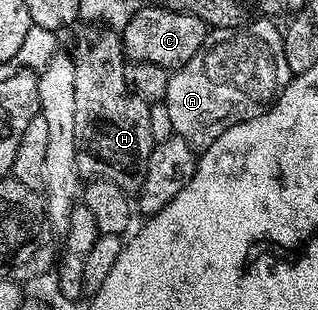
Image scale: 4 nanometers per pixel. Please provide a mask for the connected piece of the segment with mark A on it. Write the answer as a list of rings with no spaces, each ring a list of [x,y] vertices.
[[[256,19],[244,27],[217,27],[209,30],[198,53],[194,53],[194,57],[190,57],[184,67],[177,67],[169,74],[162,105],[170,113],[170,125],[179,138],[191,143],[193,148],[203,149],[226,133],[226,129],[258,117],[276,102],[294,77],[286,65],[284,32],[276,25],[271,19]]]

